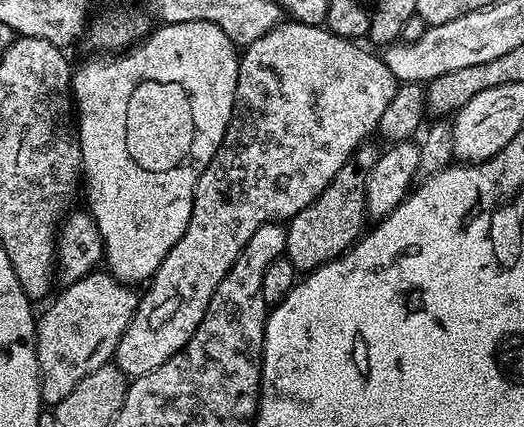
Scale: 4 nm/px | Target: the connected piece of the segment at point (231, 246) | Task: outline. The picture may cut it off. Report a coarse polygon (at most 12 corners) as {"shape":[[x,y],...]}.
{"shape":[[286,20],[243,47],[232,119],[114,364],[190,341],[262,224],[377,133],[379,53]]}

